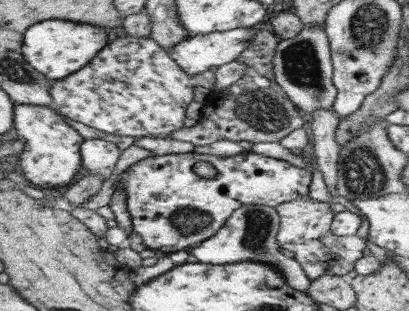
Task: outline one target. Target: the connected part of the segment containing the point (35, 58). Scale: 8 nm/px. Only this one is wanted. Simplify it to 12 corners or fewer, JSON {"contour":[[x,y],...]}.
{"contour":[[51,19],[23,35],[21,52],[51,81],[105,49],[109,33]]}

